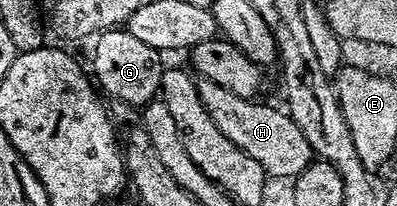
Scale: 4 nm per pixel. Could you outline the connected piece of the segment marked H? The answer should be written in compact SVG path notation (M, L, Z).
M199 77L197 83L200 100L208 116L212 116L212 124L216 124L216 128L220 128L220 132L224 132L224 136L228 136L228 140L236 144L236 148L248 152L248 156L252 156L252 160L256 160L256 164L260 164L260 168L264 168L271 179L293 180L315 161L312 144L308 144L304 132L300 132L300 128L285 109L277 110L276 107L265 106L254 98L228 92L228 88L220 88L220 84L207 78Z

